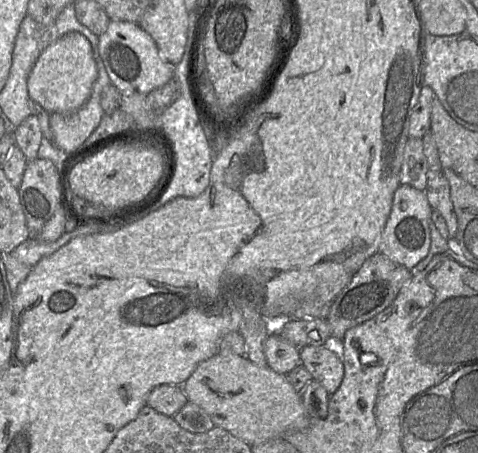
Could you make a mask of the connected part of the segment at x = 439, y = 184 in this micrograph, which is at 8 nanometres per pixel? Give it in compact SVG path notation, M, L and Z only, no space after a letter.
M428 171L425 194L432 210L437 210L444 218L448 228L449 239L455 239L458 227L457 217L450 197L449 182L442 171Z

